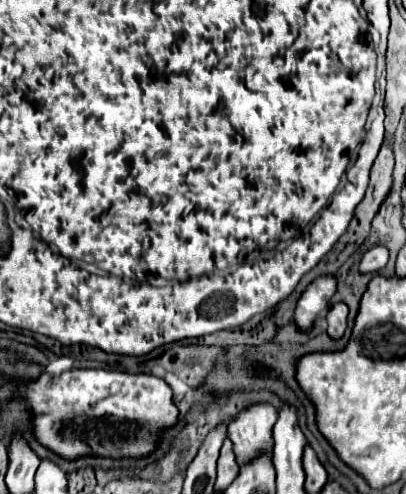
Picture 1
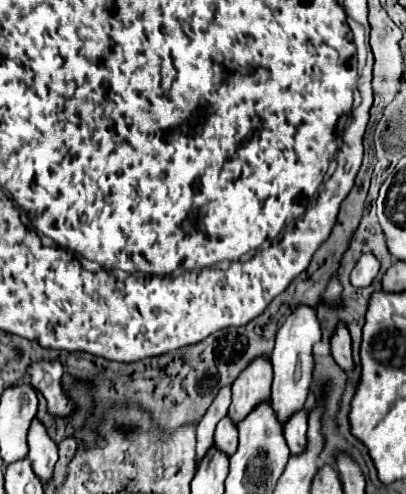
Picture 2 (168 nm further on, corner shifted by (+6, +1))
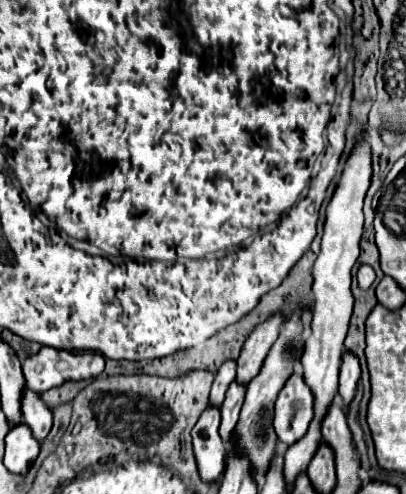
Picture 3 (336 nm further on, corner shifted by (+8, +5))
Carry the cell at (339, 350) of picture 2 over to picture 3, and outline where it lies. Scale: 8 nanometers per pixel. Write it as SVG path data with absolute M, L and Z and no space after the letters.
M344 351L342 353L342 365L340 365L340 395L344 397L344 403L346 405L354 397L358 379L360 379L360 363L358 363L358 357L352 351Z

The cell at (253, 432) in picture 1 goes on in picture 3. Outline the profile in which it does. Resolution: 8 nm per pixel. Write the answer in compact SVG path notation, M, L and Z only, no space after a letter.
M276 313L250 333L238 357L236 381L240 381L240 385L248 385L260 373L264 359L268 357L272 345L276 343L276 337L280 335L280 327L282 327L282 317Z

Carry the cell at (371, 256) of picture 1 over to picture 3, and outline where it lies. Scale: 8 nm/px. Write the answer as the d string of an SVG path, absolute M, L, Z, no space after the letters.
M360 265L358 267L358 273L356 273L356 279L358 279L360 289L368 289L374 283L376 273L374 273L374 269L370 265Z

